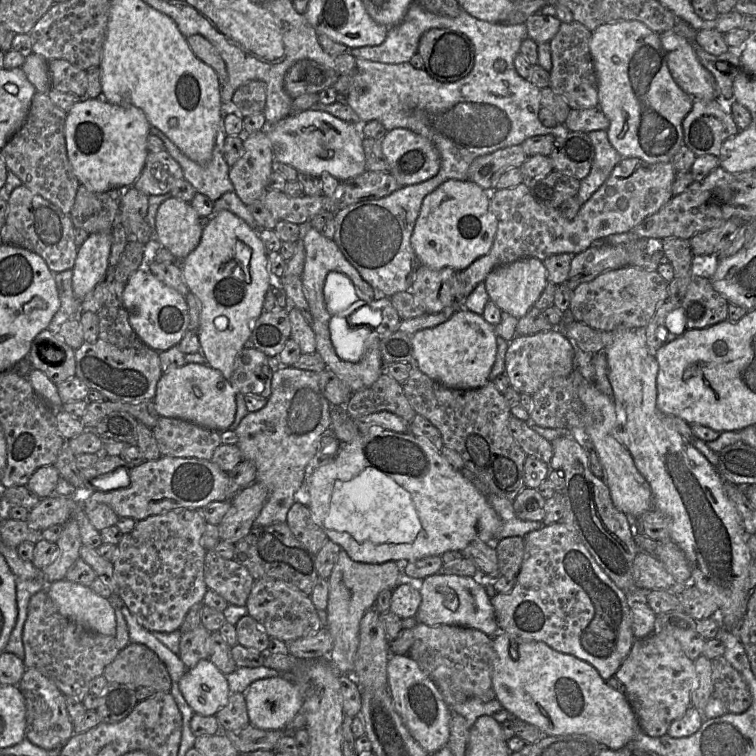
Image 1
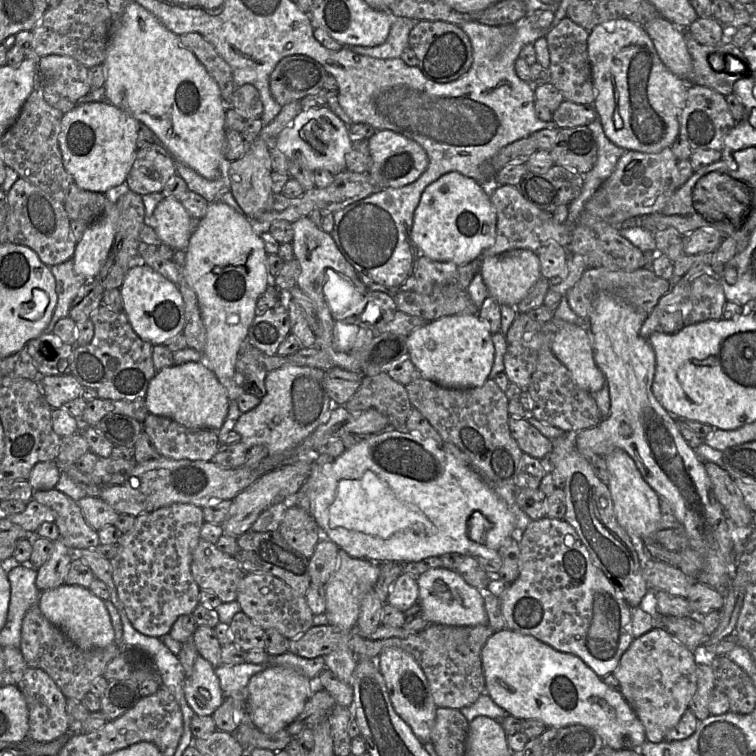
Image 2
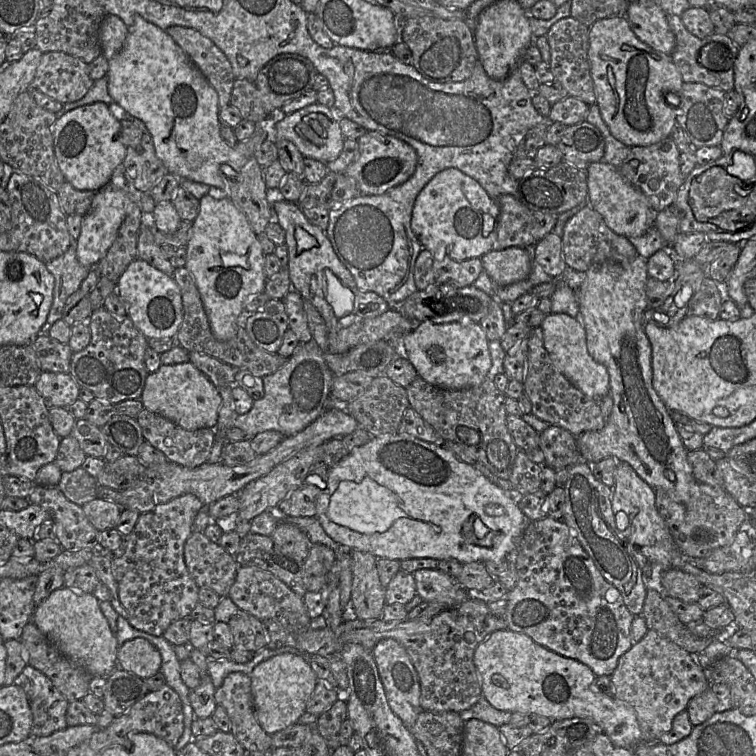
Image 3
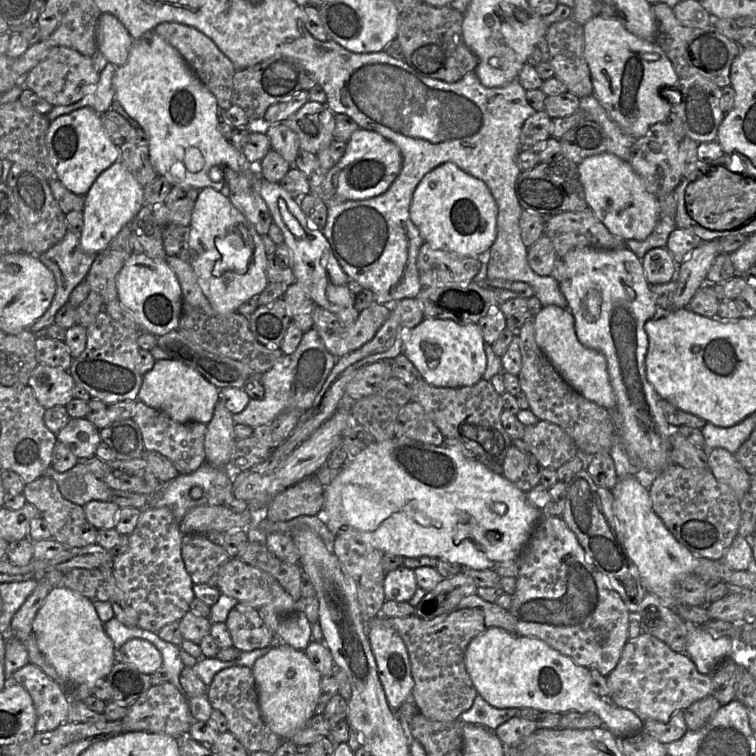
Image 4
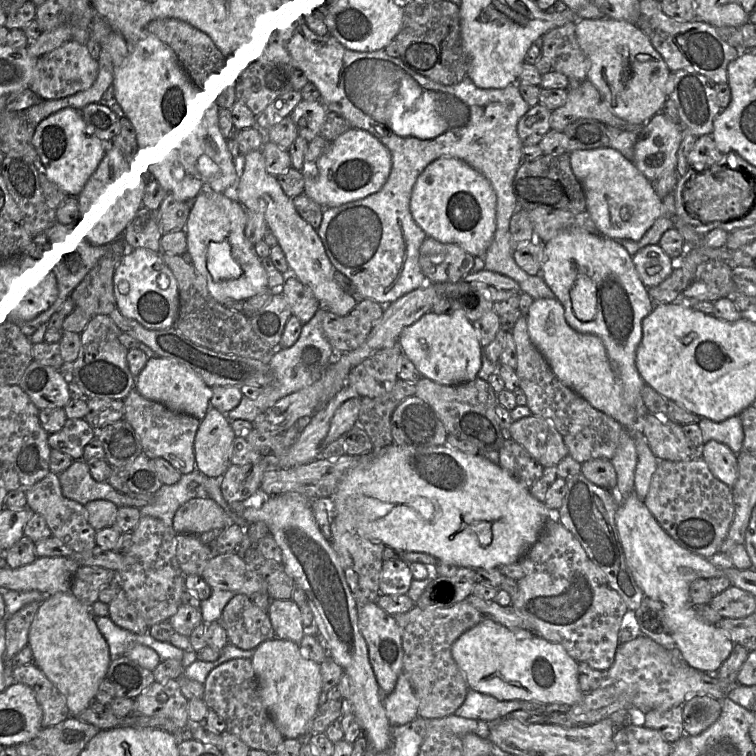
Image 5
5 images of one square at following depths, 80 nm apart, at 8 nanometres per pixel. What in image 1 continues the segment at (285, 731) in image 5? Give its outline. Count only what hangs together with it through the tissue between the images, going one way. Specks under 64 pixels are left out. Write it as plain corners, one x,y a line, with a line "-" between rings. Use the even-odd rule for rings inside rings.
281,677
258,679
243,692
250,724
262,730
284,730
286,724
302,710
302,696
295,682

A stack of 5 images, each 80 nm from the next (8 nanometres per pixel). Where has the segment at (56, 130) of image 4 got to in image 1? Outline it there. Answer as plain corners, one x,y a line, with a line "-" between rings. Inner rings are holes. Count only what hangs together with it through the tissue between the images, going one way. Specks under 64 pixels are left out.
81,99
67,112
65,141
68,160
80,184
94,192
108,192
123,186
131,186
140,176
149,152
147,137
151,124
145,113
137,107
122,107
101,99

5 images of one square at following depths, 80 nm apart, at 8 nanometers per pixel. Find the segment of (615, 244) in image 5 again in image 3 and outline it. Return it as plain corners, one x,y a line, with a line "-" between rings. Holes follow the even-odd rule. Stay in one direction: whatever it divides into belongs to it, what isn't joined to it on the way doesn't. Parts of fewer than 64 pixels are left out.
638,255
631,261
604,262
591,266
585,274
576,293
579,313
583,317
588,352
608,371
613,408
601,430
586,431
575,436
581,458
588,463
597,463
607,457
627,462
652,489
665,490
674,501
688,501
699,482
687,461
687,449
678,434
671,411
652,385
652,347
644,331
645,311
648,309
647,259

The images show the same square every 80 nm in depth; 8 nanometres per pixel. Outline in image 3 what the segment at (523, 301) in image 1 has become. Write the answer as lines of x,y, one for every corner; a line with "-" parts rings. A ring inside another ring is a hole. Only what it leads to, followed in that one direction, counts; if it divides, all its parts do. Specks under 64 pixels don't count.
508,247
491,250
481,258
484,271
498,286
507,286
526,279
532,269
531,251
526,248

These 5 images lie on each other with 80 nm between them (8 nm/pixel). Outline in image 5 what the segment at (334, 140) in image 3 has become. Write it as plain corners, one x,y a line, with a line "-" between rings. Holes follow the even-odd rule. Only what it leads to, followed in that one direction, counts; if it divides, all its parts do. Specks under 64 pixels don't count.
302,100
289,115
297,127
298,136
310,142
320,136
328,109
321,101

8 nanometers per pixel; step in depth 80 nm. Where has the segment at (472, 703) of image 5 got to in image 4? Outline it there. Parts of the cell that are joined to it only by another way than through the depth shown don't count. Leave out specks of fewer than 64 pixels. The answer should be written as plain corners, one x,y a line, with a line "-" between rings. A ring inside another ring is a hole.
477,694
472,706
460,715
460,720
464,723
482,725
495,731
498,726
517,716
520,711
521,708
495,708

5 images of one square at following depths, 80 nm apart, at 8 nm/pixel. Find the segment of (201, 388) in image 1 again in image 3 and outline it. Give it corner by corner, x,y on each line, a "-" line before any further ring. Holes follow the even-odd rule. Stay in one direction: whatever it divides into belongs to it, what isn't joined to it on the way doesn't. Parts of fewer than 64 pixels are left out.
188,361
161,364
157,371
149,373
140,401
147,410
169,419
183,429
197,430
215,428
222,398
208,377

